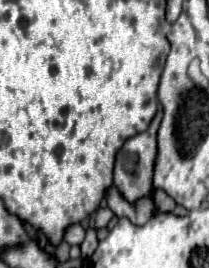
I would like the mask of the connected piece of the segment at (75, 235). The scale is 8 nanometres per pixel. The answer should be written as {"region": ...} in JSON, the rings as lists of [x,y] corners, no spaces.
{"region":[[[70,224],[68,228],[66,228],[66,232],[64,232],[64,242],[68,242],[70,246],[72,244],[82,244],[82,240],[84,240],[84,228],[80,226],[80,224]]]}

